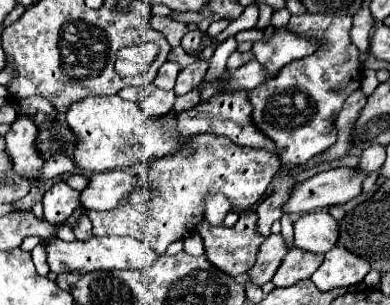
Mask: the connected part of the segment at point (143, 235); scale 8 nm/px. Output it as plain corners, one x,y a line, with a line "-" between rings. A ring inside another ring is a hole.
195,135
187,139
191,151
187,155
175,155
175,159
159,159
153,163
147,177
137,179
143,185
155,187
153,199
141,193
139,187
123,201
121,207
107,213
91,211
93,233
103,235
129,235
149,243
159,255
165,253
167,245
185,239
193,233
195,225
203,219
203,195
211,191
221,191
230,201
235,211
245,211
253,207
257,199
263,199
271,179
279,171
279,157
267,149
253,149
235,145
227,137
217,135

